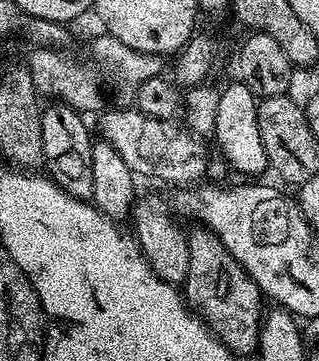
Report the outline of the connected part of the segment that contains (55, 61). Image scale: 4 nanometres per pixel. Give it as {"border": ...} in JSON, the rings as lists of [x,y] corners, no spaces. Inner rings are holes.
{"border":[[[101,34],[92,44],[92,61],[89,64],[79,64],[68,56],[59,56],[57,49],[52,46],[36,46],[31,49],[26,60],[26,66],[34,78],[34,86],[41,97],[51,98],[53,101],[71,104],[77,110],[84,110],[88,104],[88,92],[101,84],[110,95],[113,96],[115,107],[127,108],[135,105],[136,95],[146,82],[146,78],[154,78],[161,75],[161,57],[149,52],[139,52],[126,42],[118,42],[118,38]]]}

